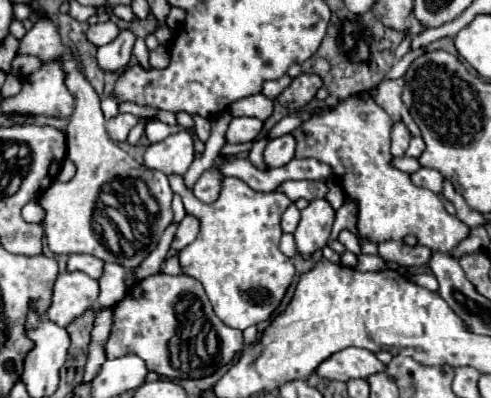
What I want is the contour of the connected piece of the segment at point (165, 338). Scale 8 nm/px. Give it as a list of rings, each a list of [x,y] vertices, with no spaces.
[[[162,272],[148,276],[146,280],[128,288],[126,296],[114,308],[114,326],[106,342],[106,358],[118,358],[128,352],[140,356],[148,370],[158,372],[162,378],[180,380],[180,378],[204,378],[216,372],[220,366],[228,364],[244,346],[242,332],[226,326],[212,310],[208,296],[198,280],[186,274],[166,276]]]

